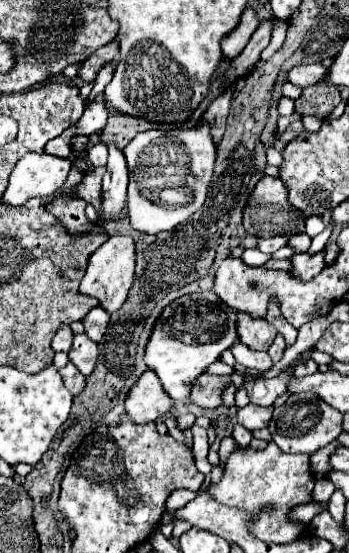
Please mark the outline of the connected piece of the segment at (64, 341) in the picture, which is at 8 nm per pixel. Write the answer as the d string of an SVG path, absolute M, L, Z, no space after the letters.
M61 325L57 329L57 333L55 333L55 337L53 337L53 343L51 343L53 351L65 351L67 353L71 349L71 343L73 343L71 327L69 325Z

